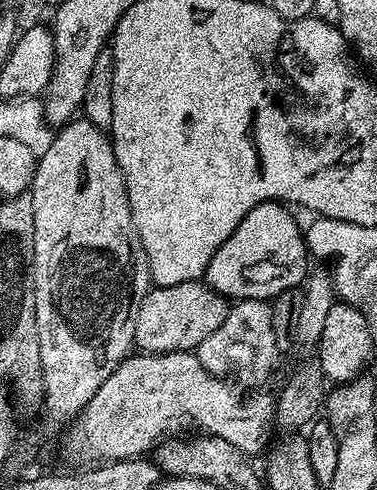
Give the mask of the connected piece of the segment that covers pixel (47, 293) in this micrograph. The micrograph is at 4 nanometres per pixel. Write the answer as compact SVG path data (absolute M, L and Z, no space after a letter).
M76 117L58 128L54 132L49 149L45 149L45 153L38 156L35 164L35 175L31 178L29 194L33 201L33 249L31 253L33 256L37 345L41 353L41 373L43 374L42 399L51 399L51 427L55 427L55 423L59 423L59 415L63 415L63 419L74 420L97 393L97 389L101 389L101 385L117 370L120 363L132 354L135 342L135 308L139 306L153 284L151 270L147 264L147 254L133 225L127 186L123 180L123 170L119 168L119 162L115 156L115 144L104 128L94 127L89 120L82 117Z

